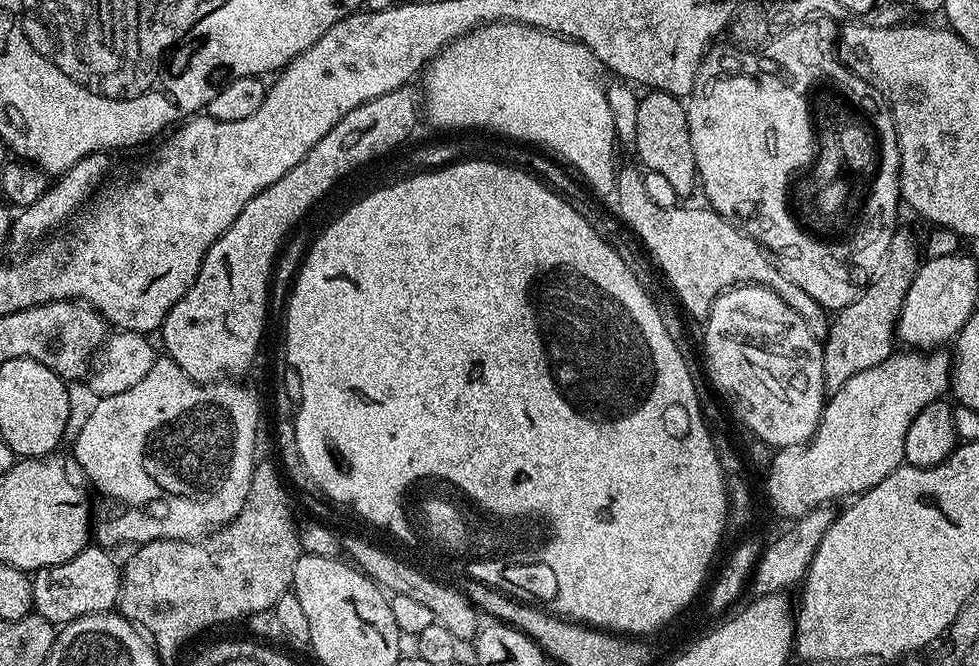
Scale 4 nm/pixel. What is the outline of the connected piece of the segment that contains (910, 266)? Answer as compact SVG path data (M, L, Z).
M903 230L893 232L884 263L865 286L864 293L853 304L839 309L831 317L828 337L822 341L825 389L841 388L846 382L850 382L850 378L854 378L854 374L862 374L862 370L870 370L870 366L878 366L887 356L893 355L892 343L897 343L898 340L896 323L902 302L921 263L922 252L920 256L911 234Z

